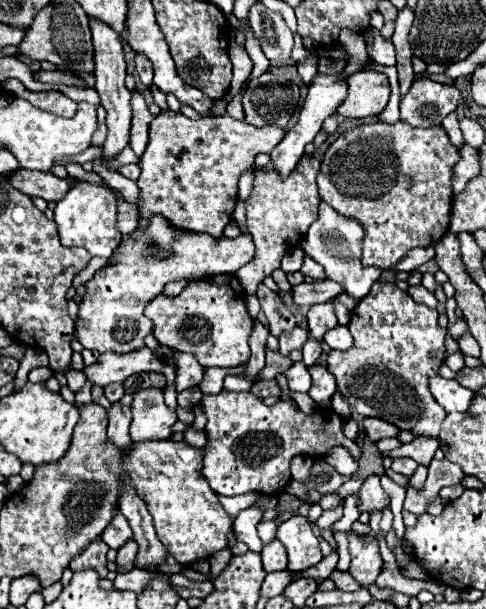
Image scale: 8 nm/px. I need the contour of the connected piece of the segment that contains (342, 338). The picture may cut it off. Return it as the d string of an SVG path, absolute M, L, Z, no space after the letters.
M334 327L324 335L324 341L330 345L330 349L348 349L352 345L352 335L348 327Z

